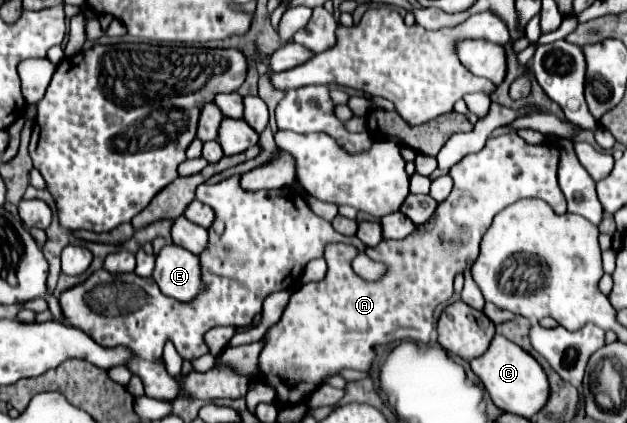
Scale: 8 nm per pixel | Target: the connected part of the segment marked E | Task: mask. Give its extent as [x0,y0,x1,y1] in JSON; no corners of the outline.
[152,245,206,303]

